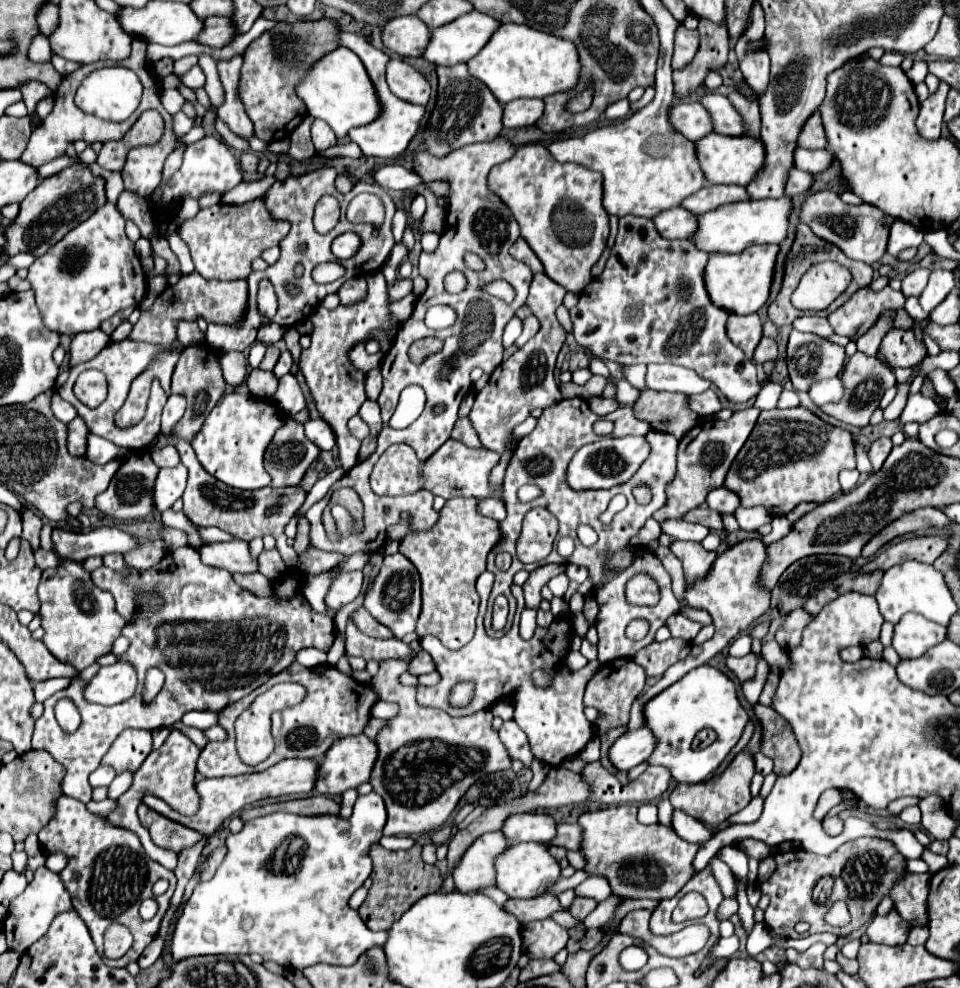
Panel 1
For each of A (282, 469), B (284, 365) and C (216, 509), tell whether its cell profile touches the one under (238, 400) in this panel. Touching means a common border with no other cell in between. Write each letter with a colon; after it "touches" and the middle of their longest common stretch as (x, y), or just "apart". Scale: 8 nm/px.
A: touches (270, 442)
B: apart
C: touches (217, 478)

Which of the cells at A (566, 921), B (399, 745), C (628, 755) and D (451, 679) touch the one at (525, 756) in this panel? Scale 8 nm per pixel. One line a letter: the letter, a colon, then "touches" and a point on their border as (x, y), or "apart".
A: apart
B: touches (504, 745)
C: apart
D: touches (526, 737)

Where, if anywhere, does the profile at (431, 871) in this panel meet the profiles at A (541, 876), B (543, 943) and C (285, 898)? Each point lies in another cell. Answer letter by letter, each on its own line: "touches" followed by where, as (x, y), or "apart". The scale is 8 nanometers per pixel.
A: apart
B: apart
C: touches (367, 926)

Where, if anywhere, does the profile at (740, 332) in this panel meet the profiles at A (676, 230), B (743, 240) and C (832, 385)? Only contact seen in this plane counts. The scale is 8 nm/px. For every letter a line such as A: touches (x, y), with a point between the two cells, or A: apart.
A: apart
B: apart
C: apart

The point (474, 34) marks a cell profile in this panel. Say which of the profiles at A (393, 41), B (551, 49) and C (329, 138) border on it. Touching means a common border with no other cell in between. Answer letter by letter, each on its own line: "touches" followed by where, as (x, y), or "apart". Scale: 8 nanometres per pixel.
A: touches (427, 45)
B: touches (485, 45)
C: apart

